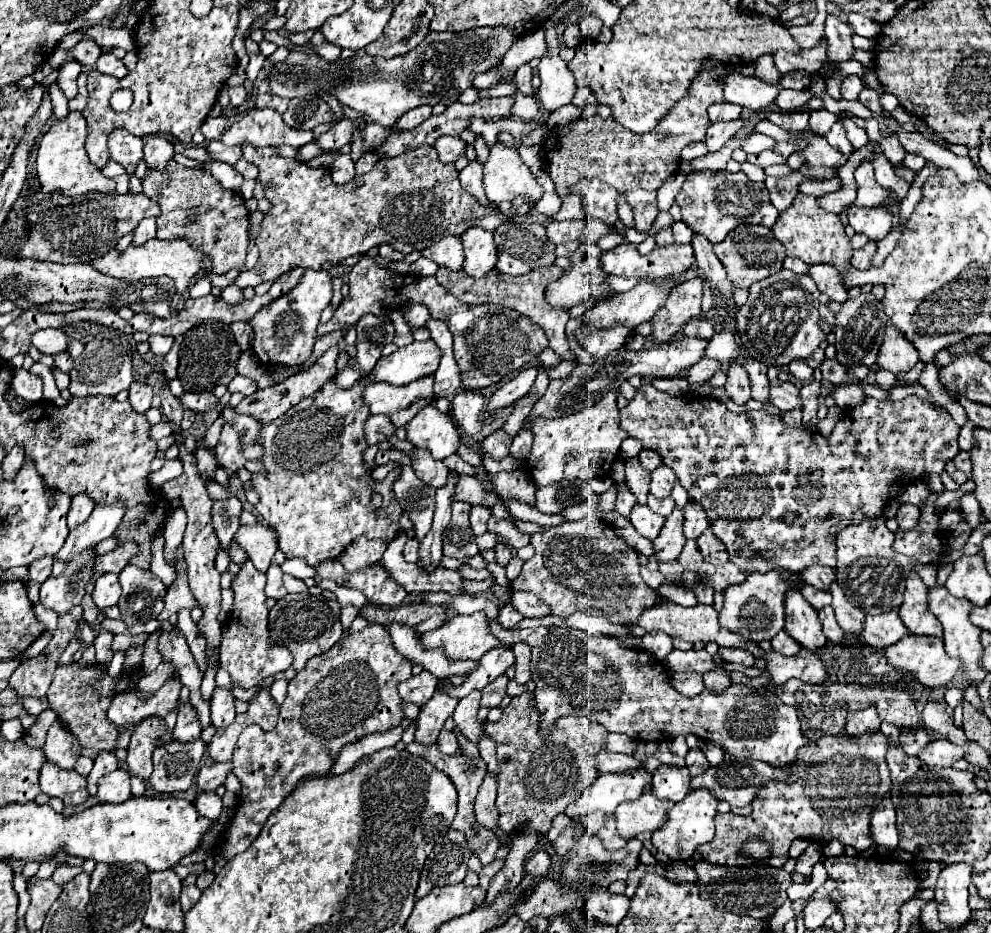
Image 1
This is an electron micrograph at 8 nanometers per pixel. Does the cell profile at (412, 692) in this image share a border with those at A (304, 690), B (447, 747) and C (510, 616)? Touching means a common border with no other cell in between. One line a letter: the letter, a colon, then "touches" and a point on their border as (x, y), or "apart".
A: touches (398, 686)
B: apart
C: apart

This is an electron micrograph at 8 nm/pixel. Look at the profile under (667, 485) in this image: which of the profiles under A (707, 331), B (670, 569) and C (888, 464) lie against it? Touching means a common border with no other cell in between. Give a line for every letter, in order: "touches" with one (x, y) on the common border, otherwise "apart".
A: apart
B: apart
C: touches (671, 470)

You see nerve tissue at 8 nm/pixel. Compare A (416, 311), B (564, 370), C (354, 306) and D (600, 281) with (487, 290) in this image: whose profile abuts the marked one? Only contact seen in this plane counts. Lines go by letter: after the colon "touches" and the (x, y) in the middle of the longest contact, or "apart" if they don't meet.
A: apart
B: touches (570, 360)
C: touches (495, 304)
D: touches (545, 297)

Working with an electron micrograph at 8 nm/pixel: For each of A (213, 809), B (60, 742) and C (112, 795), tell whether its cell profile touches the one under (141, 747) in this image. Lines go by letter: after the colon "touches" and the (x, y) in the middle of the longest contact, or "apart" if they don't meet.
A: apart
B: apart
C: touches (127, 770)

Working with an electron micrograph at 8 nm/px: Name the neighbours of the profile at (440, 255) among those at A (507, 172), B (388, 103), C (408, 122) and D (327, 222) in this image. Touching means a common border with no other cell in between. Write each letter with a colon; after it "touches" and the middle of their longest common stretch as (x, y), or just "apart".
A: apart
B: apart
C: apart
D: touches (440, 239)

